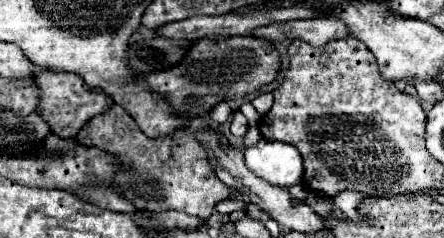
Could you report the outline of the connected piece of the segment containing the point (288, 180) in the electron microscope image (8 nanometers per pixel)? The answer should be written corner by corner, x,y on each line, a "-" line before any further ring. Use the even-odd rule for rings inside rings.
259,140
245,150
245,164
255,176
281,188
303,182
303,158
299,150
287,142

